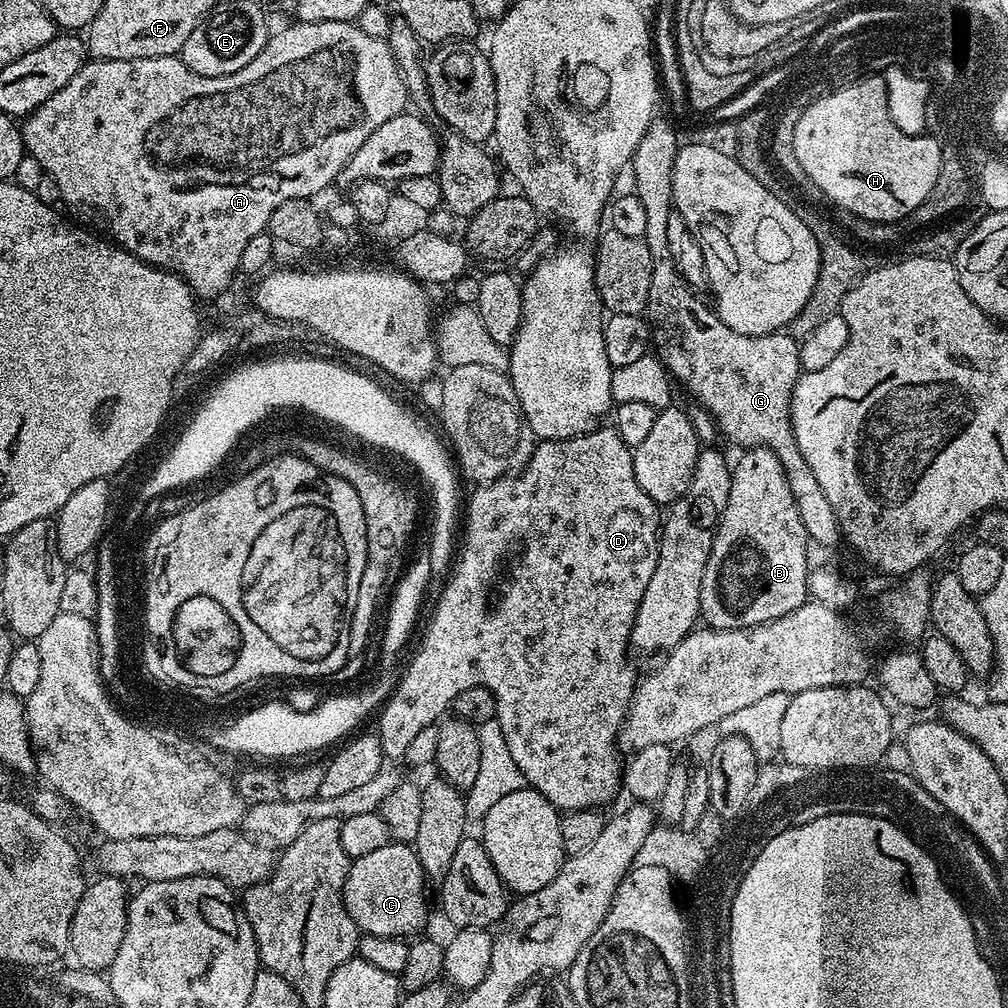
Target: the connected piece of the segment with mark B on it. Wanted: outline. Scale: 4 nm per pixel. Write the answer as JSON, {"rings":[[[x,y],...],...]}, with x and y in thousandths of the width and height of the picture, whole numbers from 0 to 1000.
{"rings":[[[744,444],[733,451],[726,460],[724,494],[720,494],[720,506],[716,506],[714,517],[710,520],[704,554],[700,558],[700,569],[696,569],[694,609],[701,622],[712,625],[747,623],[776,613],[804,595],[804,537],[800,522],[796,522],[796,514],[792,514],[792,502],[788,502],[788,492],[784,490],[778,463],[764,444]]]}

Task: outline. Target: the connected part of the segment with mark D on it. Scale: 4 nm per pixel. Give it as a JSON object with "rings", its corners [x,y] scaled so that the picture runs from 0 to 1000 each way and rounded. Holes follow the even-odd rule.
{"rings":[[[595,423],[590,428],[579,433],[571,433],[564,437],[539,437],[526,448],[520,465],[517,463],[511,470],[505,470],[472,482],[468,493],[463,493],[462,507],[458,512],[458,528],[460,524],[460,541],[454,544],[454,551],[447,561],[446,570],[440,576],[440,584],[437,587],[437,596],[429,607],[429,616],[409,651],[400,664],[396,678],[389,685],[389,689],[380,695],[376,703],[377,723],[375,729],[382,751],[389,756],[400,755],[407,735],[419,723],[441,709],[442,690],[440,694],[440,679],[451,681],[467,681],[476,679],[492,689],[492,708],[501,728],[502,738],[506,749],[520,770],[523,781],[537,786],[547,798],[557,807],[572,806],[582,802],[598,803],[611,789],[617,786],[617,756],[615,758],[616,743],[613,741],[615,722],[619,713],[623,711],[623,701],[627,698],[627,691],[631,689],[633,670],[623,656],[627,622],[633,601],[637,597],[637,589],[641,589],[641,581],[645,577],[649,565],[653,562],[653,546],[655,545],[655,521],[657,519],[656,505],[633,482],[633,474],[629,470],[627,457],[628,445],[611,430],[610,424]],[[516,548],[516,553],[508,560],[508,568],[504,571],[504,580],[496,591],[496,596],[489,601],[484,594],[488,591],[488,578],[496,567],[496,559],[503,552]]]}

